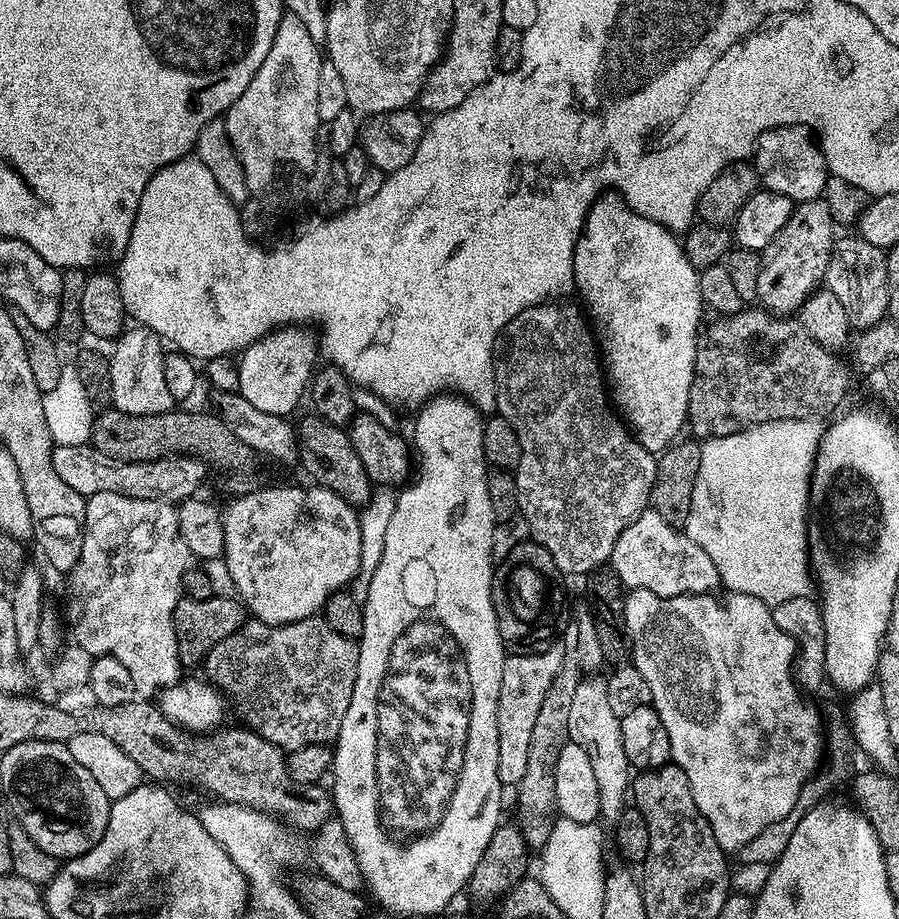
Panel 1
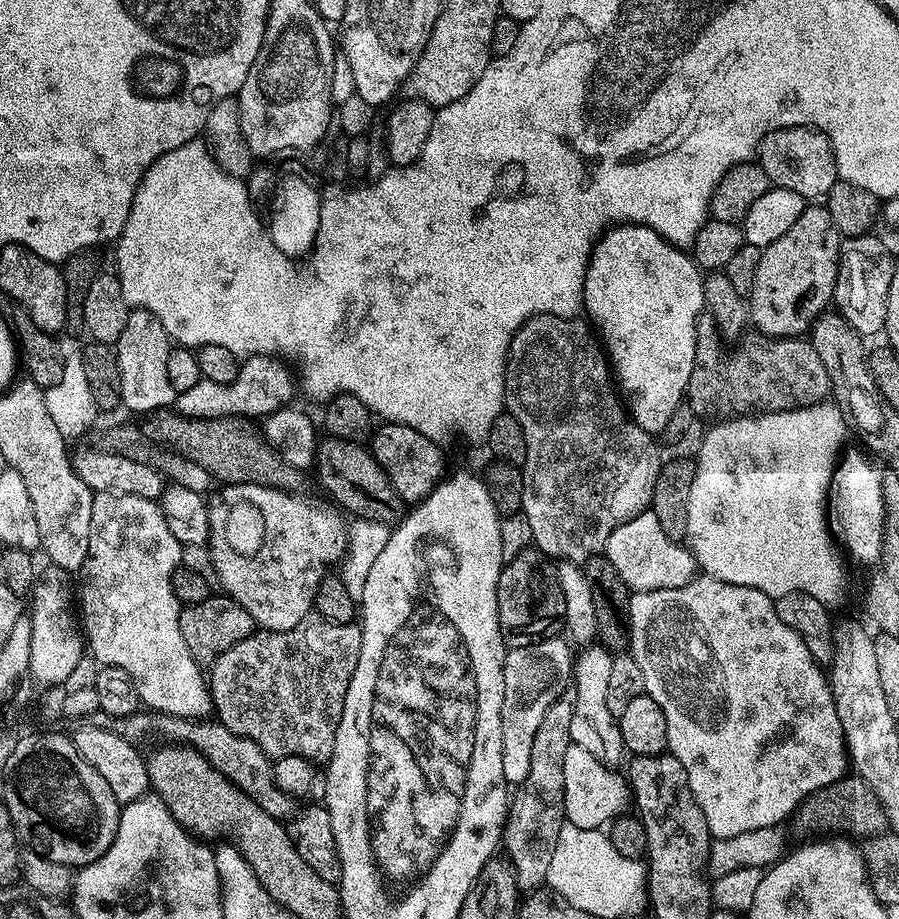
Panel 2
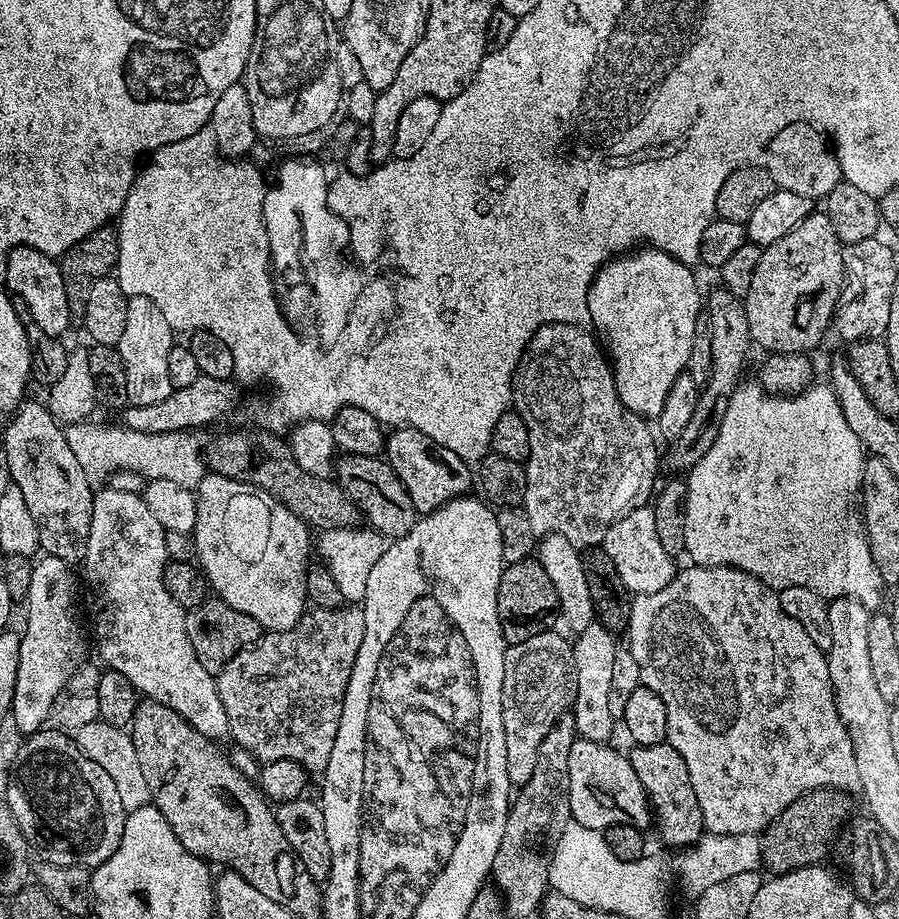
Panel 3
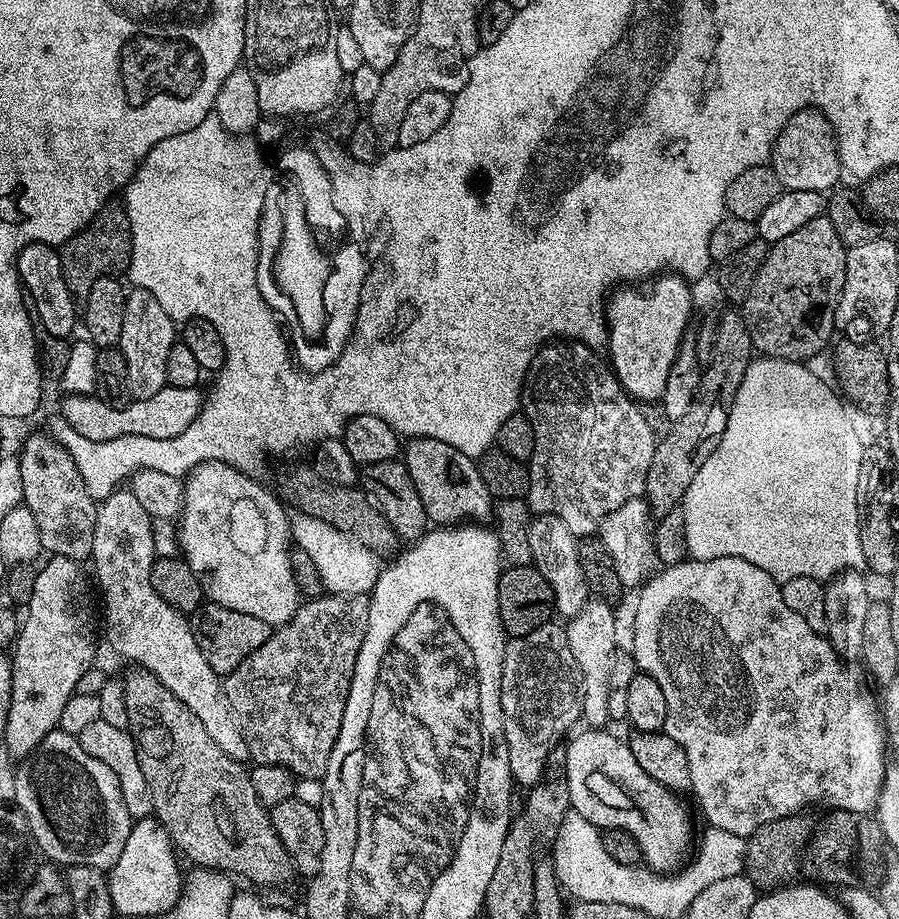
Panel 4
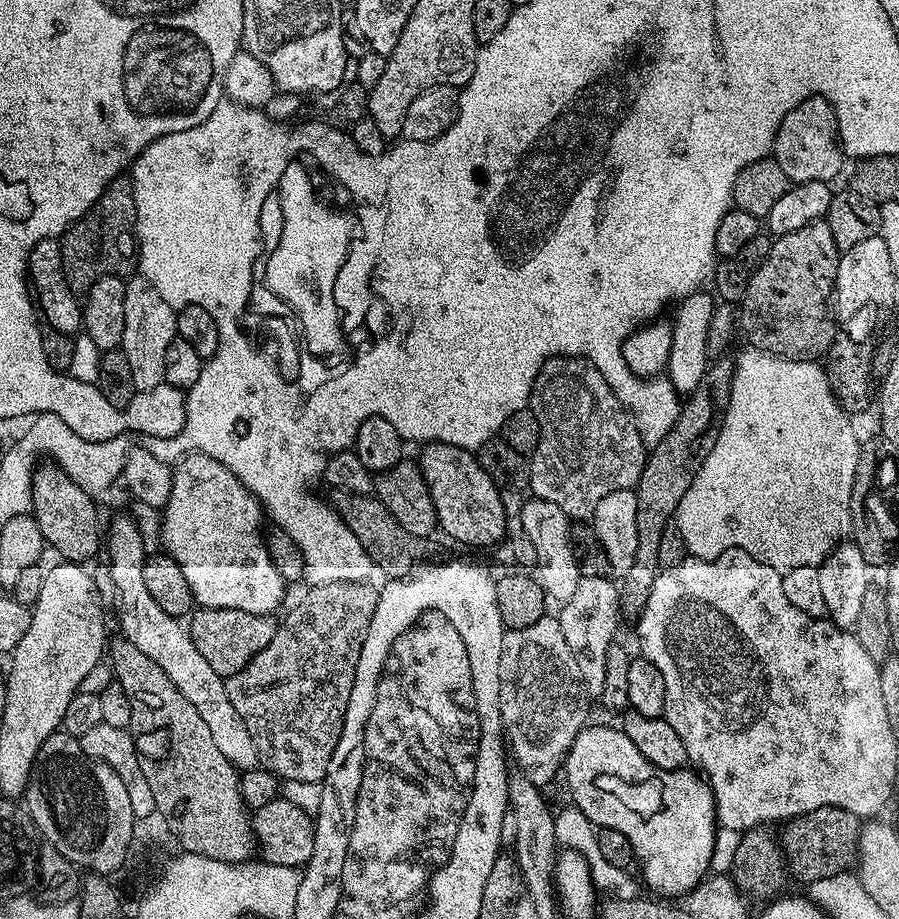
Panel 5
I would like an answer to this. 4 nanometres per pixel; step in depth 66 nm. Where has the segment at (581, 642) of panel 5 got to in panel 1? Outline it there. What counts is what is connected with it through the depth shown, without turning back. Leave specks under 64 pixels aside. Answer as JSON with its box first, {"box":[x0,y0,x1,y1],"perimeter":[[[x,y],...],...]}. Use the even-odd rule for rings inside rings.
{"box":[568,674,630,822],"perimeter":[[[600,674],[581,679],[570,705],[568,739],[571,743],[582,746],[582,750],[586,750],[586,758],[590,758],[594,778],[598,781],[600,816],[609,822],[615,822],[624,812],[630,796],[630,765],[626,758],[626,749],[622,747],[620,717],[614,714],[614,710],[610,710],[610,698],[606,694],[607,685],[607,679]]]}

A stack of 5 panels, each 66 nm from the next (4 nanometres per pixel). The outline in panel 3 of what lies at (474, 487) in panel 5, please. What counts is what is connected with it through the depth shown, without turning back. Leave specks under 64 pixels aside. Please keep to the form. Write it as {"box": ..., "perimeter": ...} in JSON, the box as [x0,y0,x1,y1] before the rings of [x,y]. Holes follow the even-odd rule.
{"box":[383,426,474,514],"perimeter":[[[407,426],[398,428],[387,433],[384,441],[383,455],[386,457],[389,466],[402,478],[402,486],[406,486],[406,494],[410,494],[410,502],[414,502],[417,513],[427,514],[438,510],[444,504],[449,504],[451,500],[457,500],[459,496],[465,495],[469,491],[468,487],[473,487],[474,472],[473,469],[454,450],[446,450],[446,446],[438,446],[434,438],[426,438],[418,430]]]}

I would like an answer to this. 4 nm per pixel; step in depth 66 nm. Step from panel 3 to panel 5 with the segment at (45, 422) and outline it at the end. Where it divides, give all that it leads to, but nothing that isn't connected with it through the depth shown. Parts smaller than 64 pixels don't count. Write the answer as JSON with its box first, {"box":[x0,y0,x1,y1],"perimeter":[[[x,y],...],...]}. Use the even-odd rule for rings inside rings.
{"box":[31,463,102,562],"perimeter":[[[44,463],[32,474],[31,515],[36,517],[45,545],[51,551],[53,548],[57,557],[65,561],[88,562],[102,548],[102,524],[100,528],[96,508],[92,505],[93,497],[75,485],[57,463]]]}

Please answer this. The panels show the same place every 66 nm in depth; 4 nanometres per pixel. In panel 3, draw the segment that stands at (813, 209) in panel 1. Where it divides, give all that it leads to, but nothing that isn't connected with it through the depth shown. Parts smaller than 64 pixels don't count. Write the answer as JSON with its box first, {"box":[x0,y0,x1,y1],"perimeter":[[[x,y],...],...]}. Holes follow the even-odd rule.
{"box":[742,210,844,355],"perimeter":[[[814,210],[790,234],[782,234],[778,242],[767,245],[760,253],[758,267],[754,270],[754,279],[750,281],[750,290],[742,298],[746,310],[746,322],[750,322],[752,343],[757,349],[765,348],[765,353],[794,355],[808,354],[811,348],[820,344],[820,339],[830,332],[830,325],[836,315],[836,303],[844,285],[844,249],[834,234],[827,211]]]}

